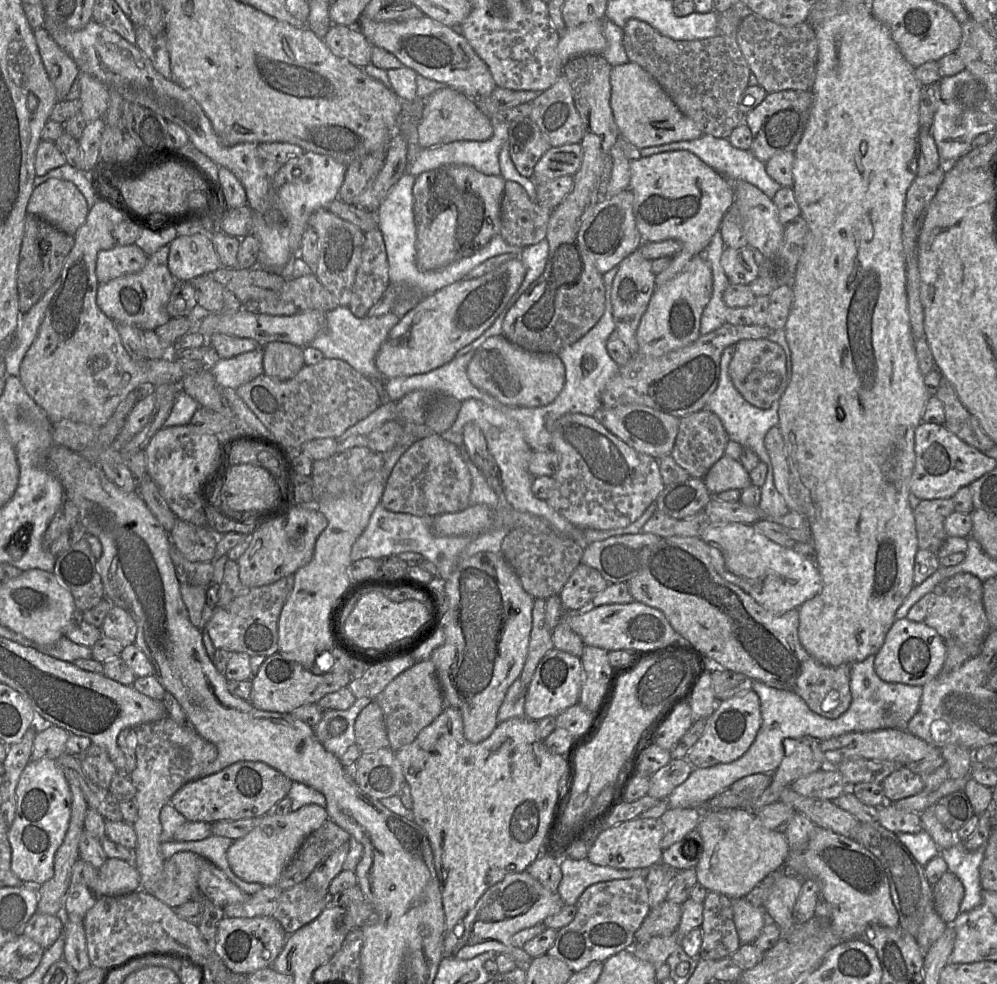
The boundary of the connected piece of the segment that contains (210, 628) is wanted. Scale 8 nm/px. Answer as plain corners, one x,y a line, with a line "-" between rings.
228,560
223,580
217,588
214,614
204,627
215,649
246,653
250,657
268,657
277,653
279,651
278,620
293,586
294,575
292,574
272,584
247,587
239,579
238,563

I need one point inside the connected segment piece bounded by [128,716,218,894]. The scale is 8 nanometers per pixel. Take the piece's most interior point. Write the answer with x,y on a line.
168,756

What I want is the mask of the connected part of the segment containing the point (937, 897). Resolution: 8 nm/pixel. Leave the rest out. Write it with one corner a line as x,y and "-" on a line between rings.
949,871
945,872
933,886
934,908
948,925
953,924
960,913
964,893
960,879

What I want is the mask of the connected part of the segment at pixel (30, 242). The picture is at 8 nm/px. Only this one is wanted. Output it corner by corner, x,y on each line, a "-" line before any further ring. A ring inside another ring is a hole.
27,214
17,269
18,307
21,314
37,303
58,280
74,243
74,236
59,230
39,216

